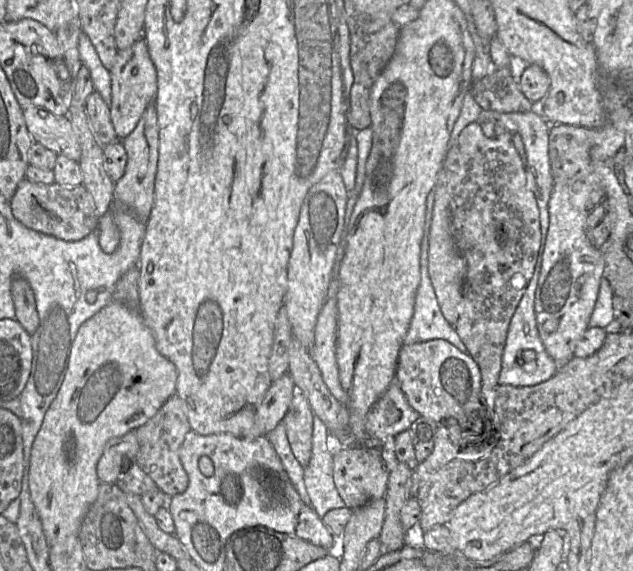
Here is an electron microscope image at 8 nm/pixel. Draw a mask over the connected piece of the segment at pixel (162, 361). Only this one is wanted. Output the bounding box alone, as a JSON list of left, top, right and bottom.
[28,299,178,551]

